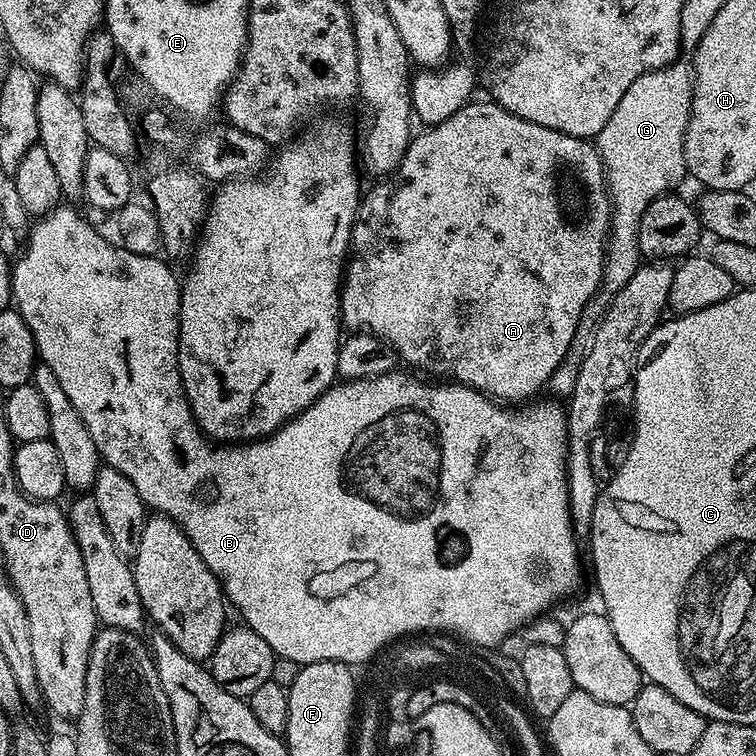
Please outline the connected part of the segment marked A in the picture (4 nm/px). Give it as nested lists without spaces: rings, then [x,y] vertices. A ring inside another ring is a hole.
[[[466,103],[457,112],[450,114],[450,118],[420,130],[424,132],[417,131],[408,143],[406,154],[396,171],[373,183],[376,185],[372,192],[363,193],[360,207],[356,210],[356,220],[352,223],[350,255],[340,285],[340,318],[345,329],[367,330],[371,335],[380,337],[403,363],[405,360],[409,364],[409,369],[421,368],[422,371],[429,372],[424,374],[432,378],[443,377],[440,375],[448,372],[449,381],[476,388],[497,402],[528,402],[537,395],[535,392],[543,384],[545,387],[551,381],[560,363],[573,351],[572,339],[580,328],[584,307],[604,284],[608,233],[612,227],[612,197],[608,191],[608,182],[604,179],[604,167],[595,143],[582,136],[562,134],[558,130],[526,122],[520,116],[510,114],[501,104],[476,103]],[[480,180],[484,180],[488,187],[488,200],[500,220],[492,220],[489,224],[479,224],[476,220],[469,224],[455,224],[448,220],[451,212],[460,212],[463,208],[472,216],[487,210],[487,202],[480,197]],[[384,235],[392,240],[380,240]]]

